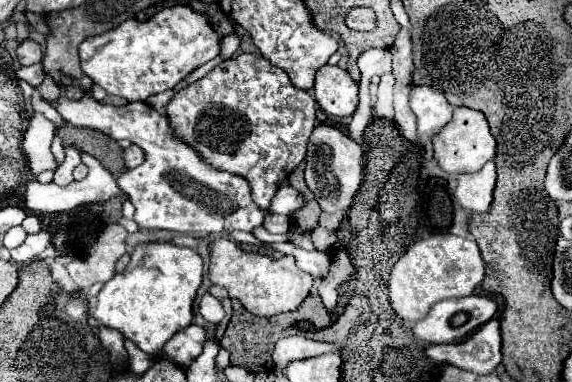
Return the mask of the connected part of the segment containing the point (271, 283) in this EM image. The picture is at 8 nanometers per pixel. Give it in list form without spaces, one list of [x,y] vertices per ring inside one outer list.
[[[215,238],[211,244],[209,280],[213,284],[223,286],[229,292],[229,298],[241,300],[241,304],[251,314],[261,318],[271,318],[283,312],[295,312],[313,286],[313,276],[299,270],[291,256],[281,256],[273,260],[263,254],[243,252],[229,238]]]

